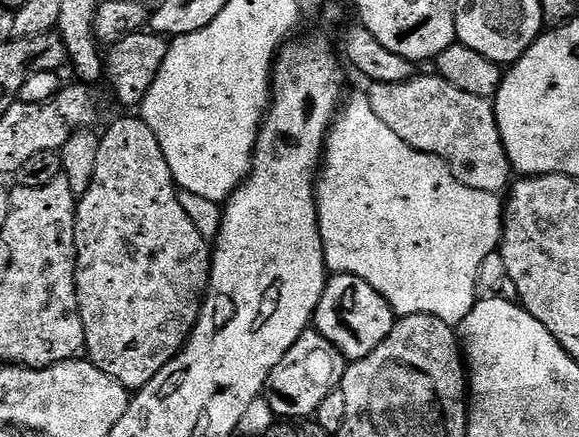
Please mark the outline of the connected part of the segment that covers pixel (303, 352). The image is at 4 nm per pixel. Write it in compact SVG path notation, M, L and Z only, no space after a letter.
M306 330L288 352L284 352L280 364L272 368L272 376L268 376L264 397L268 400L268 408L272 408L278 420L310 420L318 414L320 404L325 397L341 387L346 367L346 357L336 347L324 340L319 330Z

